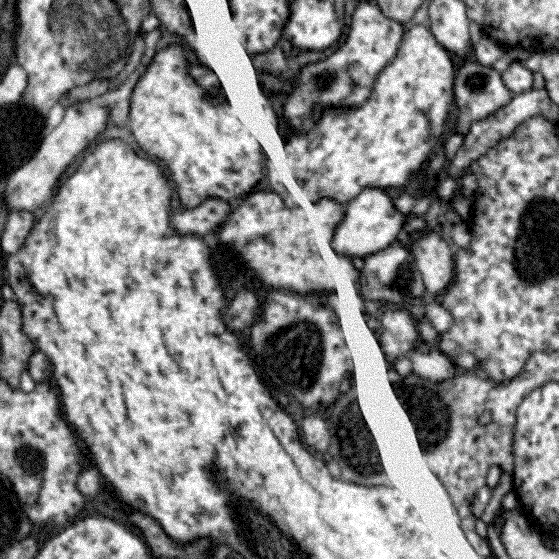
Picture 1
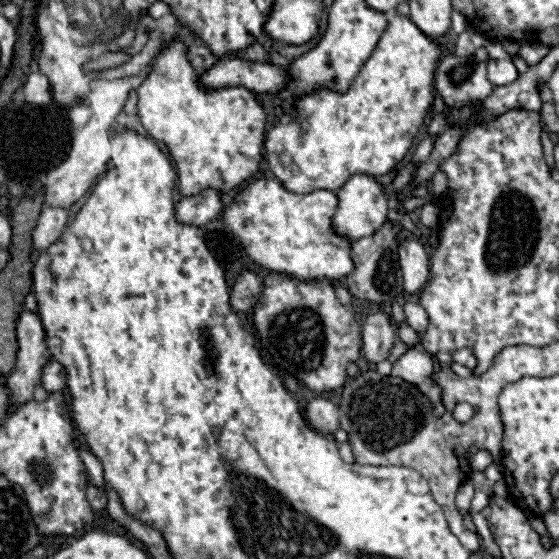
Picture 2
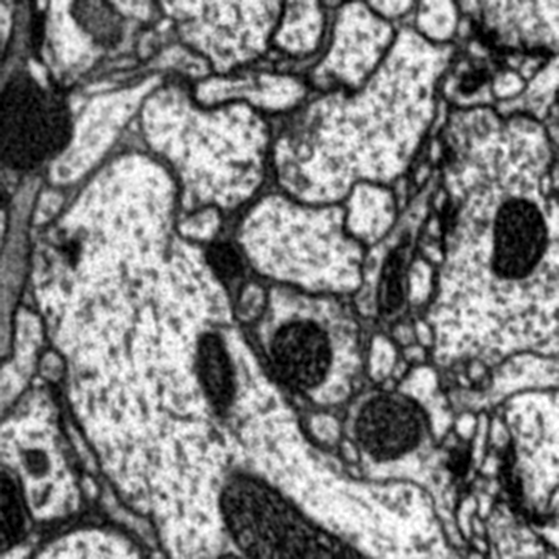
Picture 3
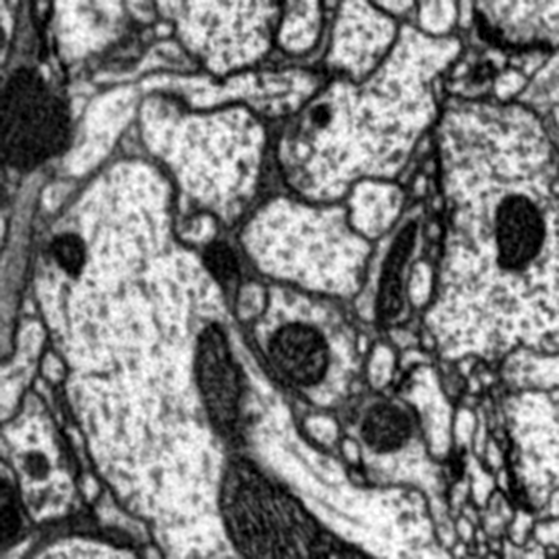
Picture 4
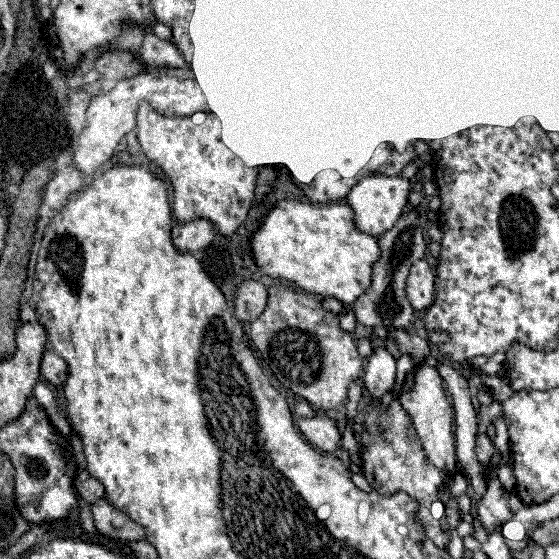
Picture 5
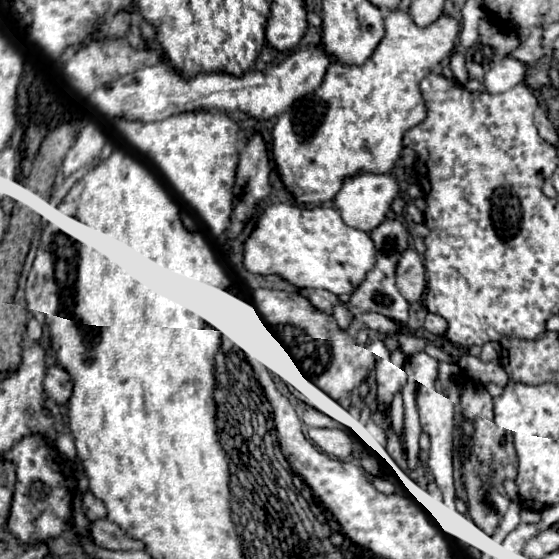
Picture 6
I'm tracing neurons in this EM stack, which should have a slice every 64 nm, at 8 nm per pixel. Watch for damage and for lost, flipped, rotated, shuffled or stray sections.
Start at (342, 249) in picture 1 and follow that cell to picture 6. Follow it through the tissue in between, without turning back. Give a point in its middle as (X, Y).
(365, 202)

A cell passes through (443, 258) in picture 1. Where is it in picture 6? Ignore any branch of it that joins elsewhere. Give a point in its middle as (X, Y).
(411, 283)

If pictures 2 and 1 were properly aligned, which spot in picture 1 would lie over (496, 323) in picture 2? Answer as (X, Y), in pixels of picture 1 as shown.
(527, 324)

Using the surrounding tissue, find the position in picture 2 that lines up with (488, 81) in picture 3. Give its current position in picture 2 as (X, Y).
(483, 68)

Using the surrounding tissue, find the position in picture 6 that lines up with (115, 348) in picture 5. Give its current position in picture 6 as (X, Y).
(124, 356)

